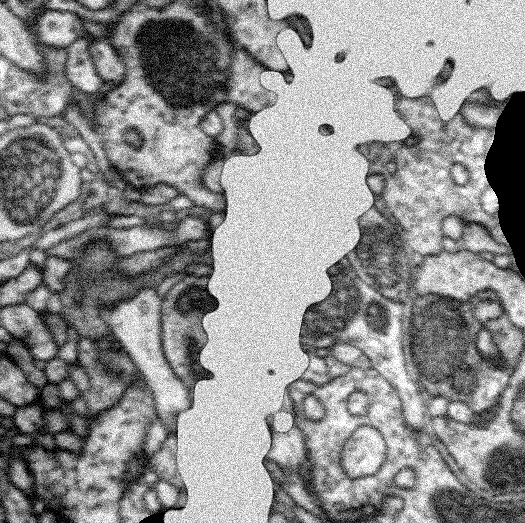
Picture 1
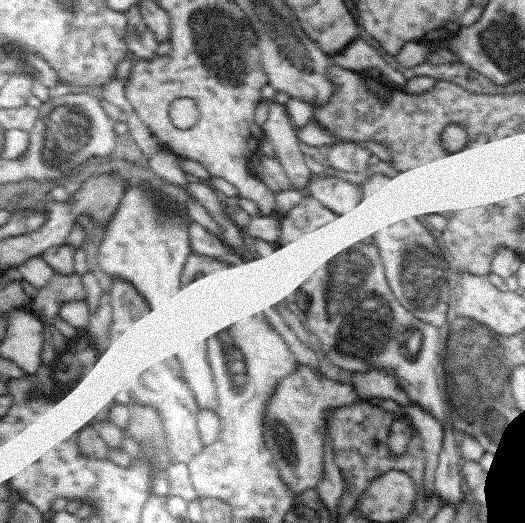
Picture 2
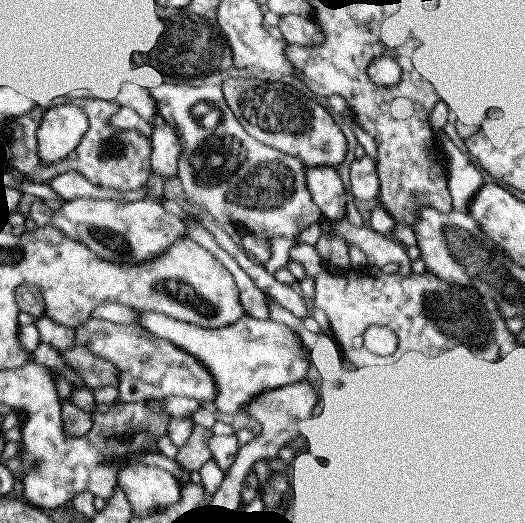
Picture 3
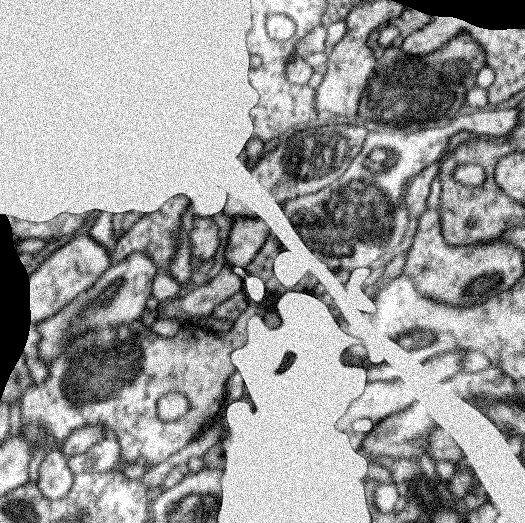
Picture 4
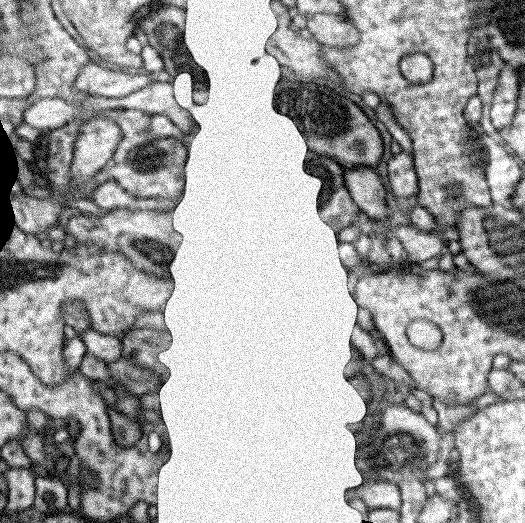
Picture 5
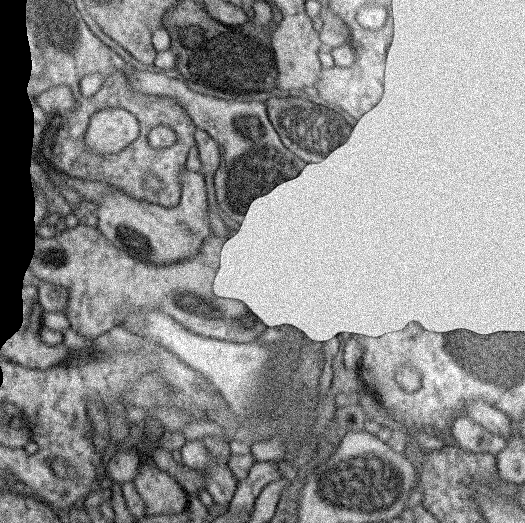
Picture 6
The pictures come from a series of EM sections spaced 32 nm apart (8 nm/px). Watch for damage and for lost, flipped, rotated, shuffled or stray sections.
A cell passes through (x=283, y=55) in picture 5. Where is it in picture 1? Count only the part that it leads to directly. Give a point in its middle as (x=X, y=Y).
(x=460, y=275)

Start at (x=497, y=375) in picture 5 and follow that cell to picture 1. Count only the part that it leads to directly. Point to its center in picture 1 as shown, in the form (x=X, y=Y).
(x=82, y=74)

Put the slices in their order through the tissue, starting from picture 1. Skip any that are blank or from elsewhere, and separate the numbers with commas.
1, 6, 4, 2, 3, 5

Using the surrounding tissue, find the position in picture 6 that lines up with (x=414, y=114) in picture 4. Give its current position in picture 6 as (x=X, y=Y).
(x=224, y=82)

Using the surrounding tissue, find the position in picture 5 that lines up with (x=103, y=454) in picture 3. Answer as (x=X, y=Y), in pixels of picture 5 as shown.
(x=155, y=463)

